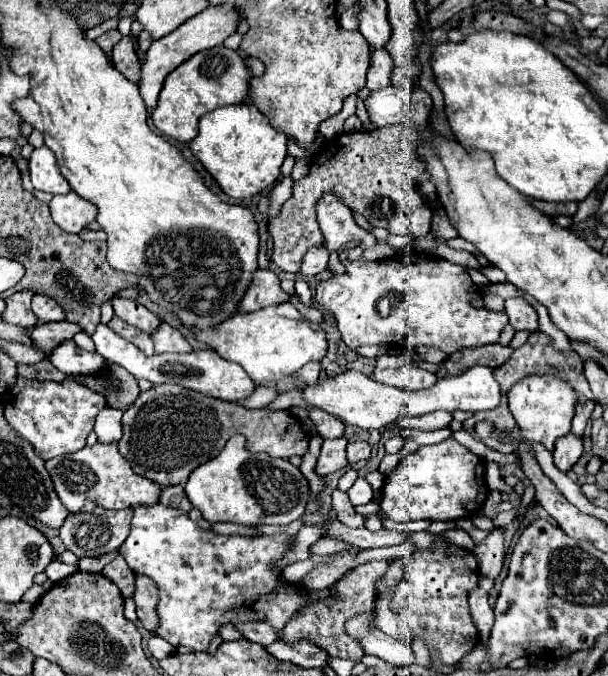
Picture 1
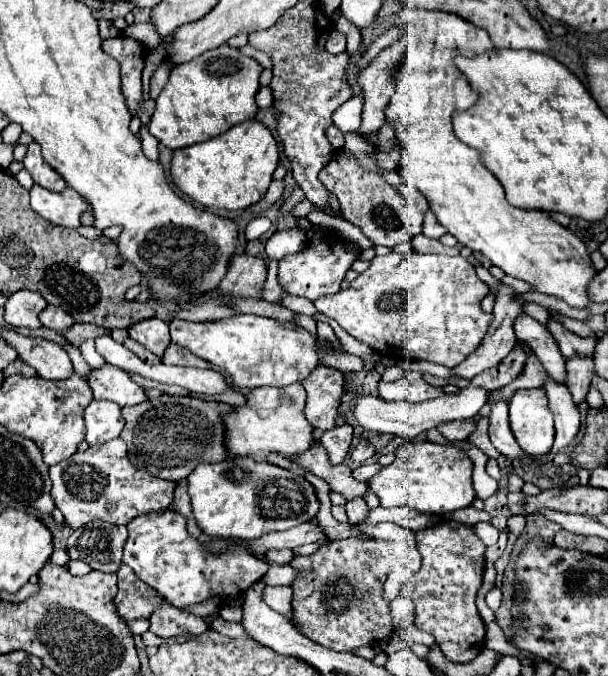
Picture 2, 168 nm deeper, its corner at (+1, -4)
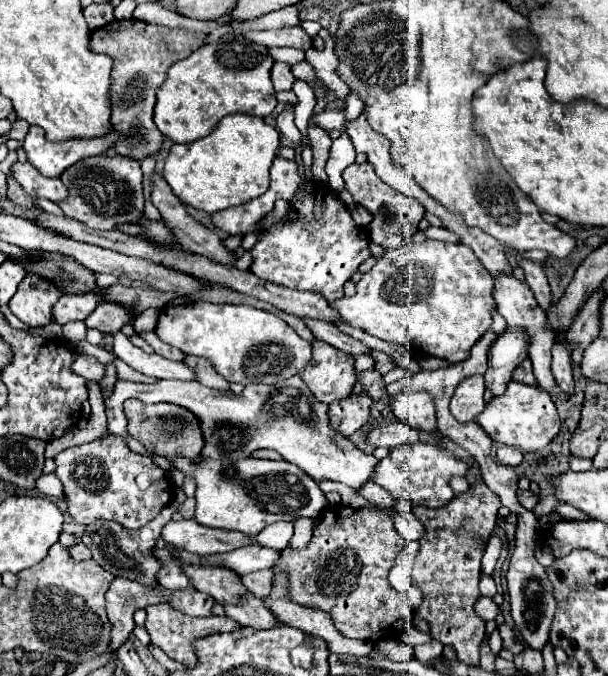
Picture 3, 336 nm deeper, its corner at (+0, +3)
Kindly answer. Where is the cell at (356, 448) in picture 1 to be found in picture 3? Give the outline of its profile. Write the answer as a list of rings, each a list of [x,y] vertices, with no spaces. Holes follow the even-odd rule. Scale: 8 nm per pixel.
[[[391,422],[389,426],[381,426],[375,428],[369,436],[367,442],[371,446],[385,446],[385,448],[395,448],[401,444],[409,444],[409,442],[417,442],[419,440],[419,432],[409,428],[403,422]]]

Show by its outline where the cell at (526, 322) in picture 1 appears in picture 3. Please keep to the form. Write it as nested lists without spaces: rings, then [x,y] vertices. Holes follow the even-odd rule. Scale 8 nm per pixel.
[[[555,344],[553,346],[553,364],[551,372],[555,382],[565,394],[573,394],[573,374],[571,374],[571,354],[565,346]]]

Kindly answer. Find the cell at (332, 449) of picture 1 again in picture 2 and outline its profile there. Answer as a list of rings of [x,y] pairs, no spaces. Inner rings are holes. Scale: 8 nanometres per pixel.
[[[340,425],[336,429],[330,429],[322,435],[320,439],[322,447],[328,453],[328,459],[332,465],[340,465],[344,461],[344,457],[350,451],[350,443],[352,443],[352,427],[350,425]]]

